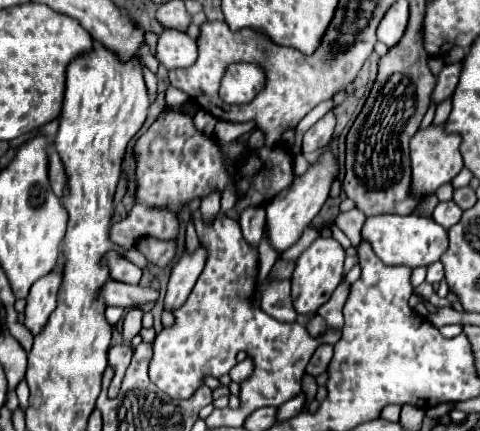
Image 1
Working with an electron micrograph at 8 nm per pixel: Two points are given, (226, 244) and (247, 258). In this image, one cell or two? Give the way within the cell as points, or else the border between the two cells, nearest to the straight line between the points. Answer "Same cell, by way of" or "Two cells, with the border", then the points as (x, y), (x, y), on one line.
Same cell, by way of (237, 255)

